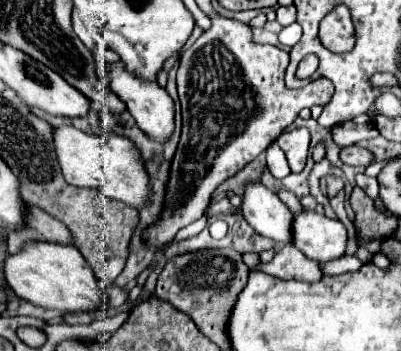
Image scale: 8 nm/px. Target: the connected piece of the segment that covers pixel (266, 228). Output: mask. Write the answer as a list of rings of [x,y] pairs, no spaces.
[[[260,181],[246,183],[240,211],[260,235],[278,243],[292,243],[292,211]]]

